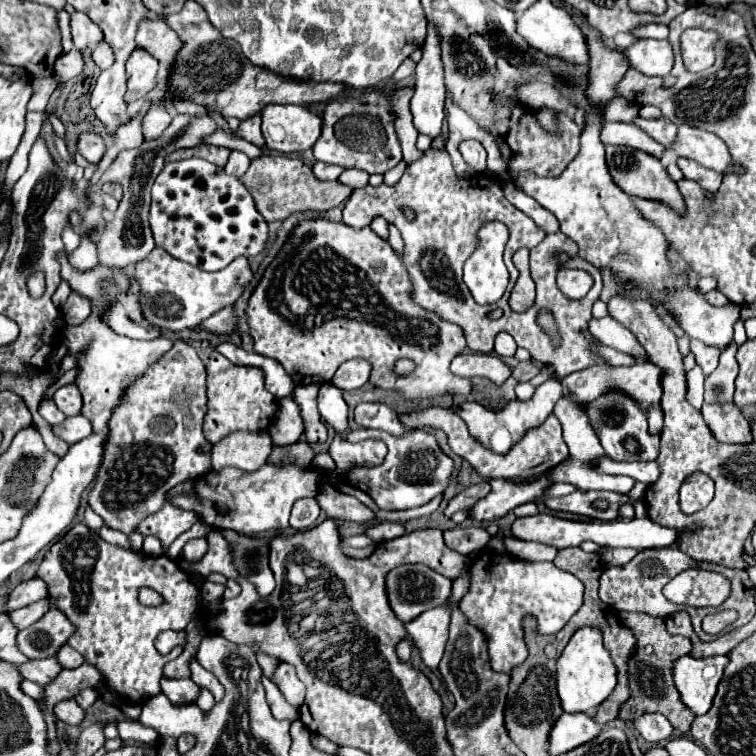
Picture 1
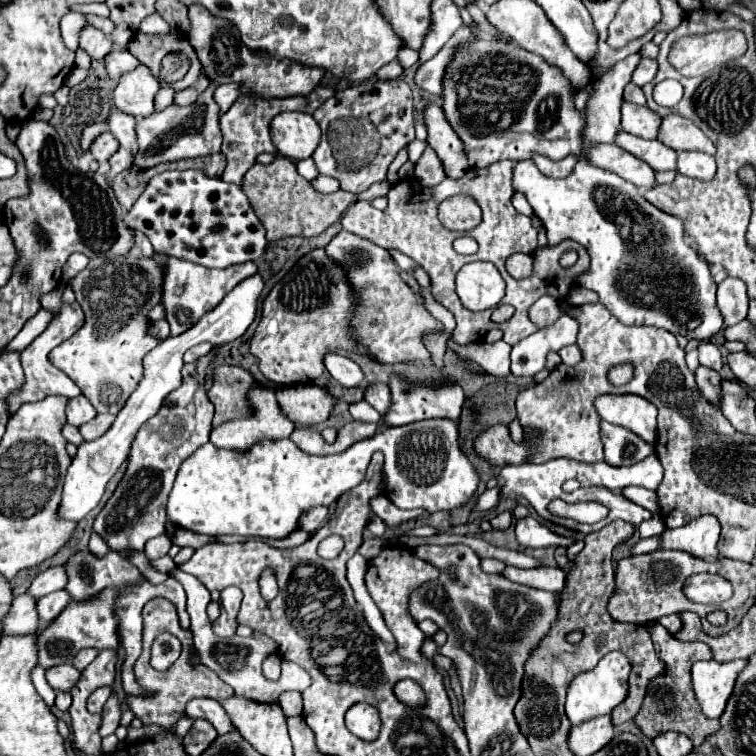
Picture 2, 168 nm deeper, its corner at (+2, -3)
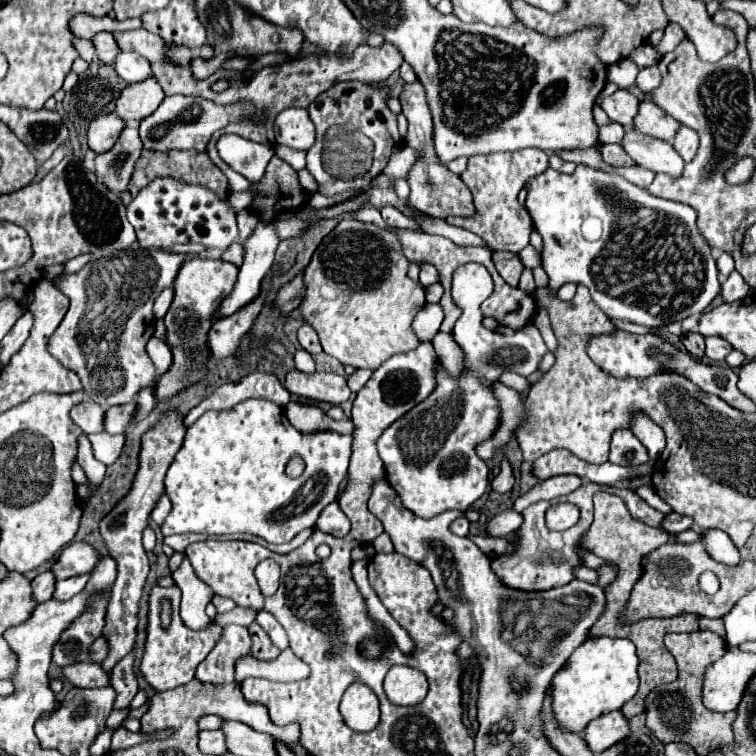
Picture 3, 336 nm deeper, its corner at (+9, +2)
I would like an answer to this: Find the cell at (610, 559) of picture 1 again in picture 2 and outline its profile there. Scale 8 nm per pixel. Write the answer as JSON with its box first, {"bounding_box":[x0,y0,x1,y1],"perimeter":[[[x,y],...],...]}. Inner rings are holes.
{"bounding_box":[633,536,661,554],"perimeter":[[[651,536],[647,540],[641,540],[637,546],[633,546],[633,554],[643,554],[643,552],[653,552],[661,548],[661,536]]]}

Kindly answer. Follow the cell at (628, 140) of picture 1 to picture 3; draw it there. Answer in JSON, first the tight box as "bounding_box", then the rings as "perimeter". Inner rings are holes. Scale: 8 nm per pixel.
{"bounding_box":[622,131,684,177],"perimeter":[[[626,131],[622,147],[640,167],[646,167],[654,173],[668,173],[672,177],[678,177],[684,169],[682,157],[668,141],[642,135],[638,131]]]}

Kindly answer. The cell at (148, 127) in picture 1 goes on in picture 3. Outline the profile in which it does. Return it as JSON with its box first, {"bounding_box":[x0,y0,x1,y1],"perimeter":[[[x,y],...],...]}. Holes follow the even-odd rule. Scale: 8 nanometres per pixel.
{"bounding_box":[190,57,226,81],"perimeter":[[[196,57],[192,63],[190,63],[190,71],[192,71],[192,77],[194,79],[198,79],[198,81],[202,81],[202,79],[206,79],[206,77],[210,77],[220,65],[222,65],[222,61],[224,61],[226,57],[214,57],[212,61],[202,61],[200,57]]]}

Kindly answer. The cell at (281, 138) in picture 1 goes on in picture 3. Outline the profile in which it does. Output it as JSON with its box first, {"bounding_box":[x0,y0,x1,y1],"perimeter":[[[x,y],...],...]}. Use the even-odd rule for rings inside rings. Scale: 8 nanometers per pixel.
{"bounding_box":[274,107,314,151],"perimeter":[[[292,107],[280,111],[274,121],[274,133],[278,145],[286,145],[298,151],[306,151],[310,145],[314,145],[314,125],[306,109]]]}

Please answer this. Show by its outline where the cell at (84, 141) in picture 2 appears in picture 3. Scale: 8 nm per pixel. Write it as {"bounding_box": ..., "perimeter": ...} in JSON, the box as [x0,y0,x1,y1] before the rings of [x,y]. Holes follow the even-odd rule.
{"bounding_box":[114,77,166,121],"perimeter":[[[148,77],[144,81],[126,85],[120,91],[120,97],[116,99],[114,113],[122,121],[140,121],[142,117],[148,117],[154,113],[154,109],[162,103],[166,95],[162,93],[160,85],[154,77]]]}

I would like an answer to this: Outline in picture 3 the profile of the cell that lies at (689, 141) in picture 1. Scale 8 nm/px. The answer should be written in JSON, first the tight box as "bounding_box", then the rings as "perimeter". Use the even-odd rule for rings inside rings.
{"bounding_box":[634,99,682,141],"perimeter":[[[644,99],[640,103],[640,111],[638,111],[638,117],[634,119],[634,125],[638,127],[640,133],[650,135],[650,137],[658,137],[662,141],[672,141],[674,135],[678,133],[678,129],[682,127],[682,123],[678,123],[666,111],[658,109],[648,99]]]}

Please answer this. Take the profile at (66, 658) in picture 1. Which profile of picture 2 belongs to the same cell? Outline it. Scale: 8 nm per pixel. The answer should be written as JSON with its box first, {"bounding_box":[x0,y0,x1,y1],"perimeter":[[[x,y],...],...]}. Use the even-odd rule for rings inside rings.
{"bounding_box":[73,648,99,670],"perimeter":[[[95,648],[81,650],[81,652],[73,658],[73,666],[75,666],[77,670],[85,670],[85,666],[89,666],[89,664],[97,658],[97,654],[99,654],[99,650],[95,650]]]}

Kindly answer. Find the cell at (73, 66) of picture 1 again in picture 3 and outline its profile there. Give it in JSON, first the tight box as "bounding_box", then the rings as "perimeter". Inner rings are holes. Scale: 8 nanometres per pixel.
{"bounding_box":[72,39,94,61],"perimeter":[[[72,39],[72,45],[74,45],[74,49],[78,51],[78,55],[84,61],[92,61],[92,57],[94,57],[94,45],[92,45],[92,41],[88,41],[88,39]]]}

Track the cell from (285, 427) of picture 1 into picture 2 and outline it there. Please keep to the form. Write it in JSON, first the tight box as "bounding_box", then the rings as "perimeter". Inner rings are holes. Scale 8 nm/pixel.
{"bounding_box":[277,384,337,426],"perimeter":[[[299,384],[281,386],[277,390],[277,400],[295,426],[315,426],[329,418],[337,398],[317,384]]]}

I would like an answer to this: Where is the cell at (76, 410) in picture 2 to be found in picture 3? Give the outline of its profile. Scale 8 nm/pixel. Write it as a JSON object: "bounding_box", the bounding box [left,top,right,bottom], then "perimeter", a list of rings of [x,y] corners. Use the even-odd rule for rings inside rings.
{"bounding_box":[70,401,106,433],"perimeter":[[[82,401],[76,407],[72,407],[70,411],[70,419],[86,433],[100,433],[102,431],[102,413],[106,409],[100,407],[94,401]]]}

